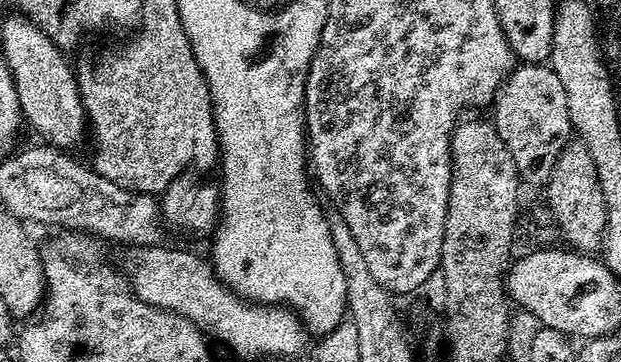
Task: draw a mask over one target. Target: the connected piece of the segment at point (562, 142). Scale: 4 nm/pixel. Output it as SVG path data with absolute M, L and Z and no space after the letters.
M522 63L510 70L505 85L498 90L496 104L493 106L492 124L495 131L504 139L504 147L512 151L512 159L516 159L516 171L523 182L530 185L545 186L556 167L556 159L572 141L572 126L568 115L568 95L564 95L564 87L556 71L546 63Z

